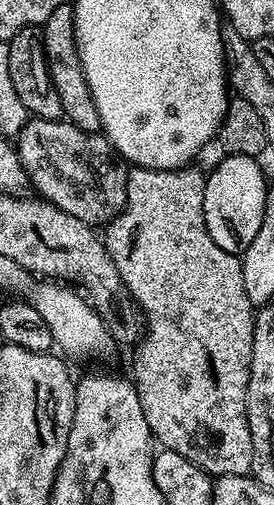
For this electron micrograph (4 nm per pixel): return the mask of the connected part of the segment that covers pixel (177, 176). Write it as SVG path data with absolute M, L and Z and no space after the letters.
M197 167L182 169L142 169L129 168L128 186L126 187L126 203L119 215L113 217L106 226L106 244L110 259L118 267L118 275L128 289L128 293L140 306L146 326L138 344L135 346L136 358L132 361L131 380L136 387L136 394L142 403L142 415L146 415L146 423L150 427L153 438L163 448L178 451L190 463L204 470L213 478L239 477L251 474L252 471L252 440L250 439L250 423L246 415L246 395L248 394L248 368L252 362L252 327L254 324L254 306L246 295L242 283L241 258L234 253L222 251L214 239L210 239L210 231L206 231L204 222L204 178L205 170Z

